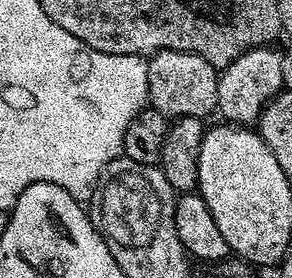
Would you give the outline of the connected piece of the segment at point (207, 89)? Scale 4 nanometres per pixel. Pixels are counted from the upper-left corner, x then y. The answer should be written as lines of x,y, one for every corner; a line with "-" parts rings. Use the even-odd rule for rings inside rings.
162,49
148,58
149,100
148,104
164,117
208,118
209,112
217,109
217,78
219,70
198,53

